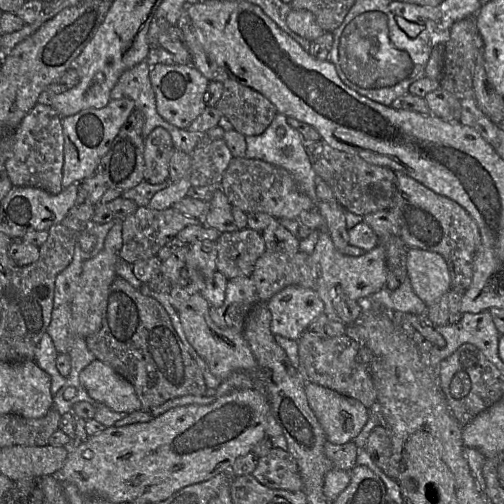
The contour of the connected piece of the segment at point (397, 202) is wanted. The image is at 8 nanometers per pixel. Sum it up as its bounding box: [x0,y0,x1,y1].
[387,172,480,292]

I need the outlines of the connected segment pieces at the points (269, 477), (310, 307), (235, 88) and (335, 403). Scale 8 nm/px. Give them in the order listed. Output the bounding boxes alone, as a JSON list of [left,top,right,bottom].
[[251,447,303,492],[267,286,324,340],[216,78,278,136],[305,382,370,444]]

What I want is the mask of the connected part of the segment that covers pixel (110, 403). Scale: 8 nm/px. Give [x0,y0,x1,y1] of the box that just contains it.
[79,359,142,414]

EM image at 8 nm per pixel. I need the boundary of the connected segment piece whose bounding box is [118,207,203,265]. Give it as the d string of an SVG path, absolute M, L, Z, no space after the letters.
M139 207L122 220L122 247L118 256L120 260L130 265L139 260L149 259L156 256L158 251L185 227L202 224L202 219L184 215L173 207L164 210Z

